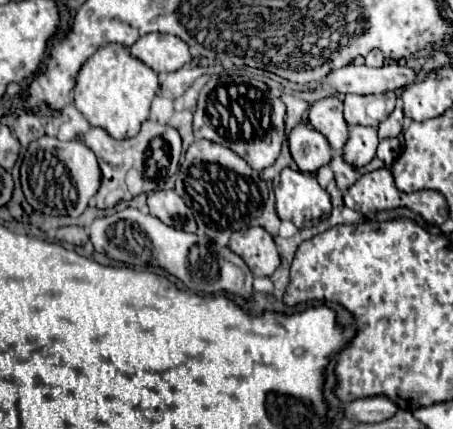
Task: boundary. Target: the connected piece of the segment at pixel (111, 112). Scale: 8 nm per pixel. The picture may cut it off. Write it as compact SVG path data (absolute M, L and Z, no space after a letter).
M118 43L102 45L80 69L74 87L74 105L90 121L104 127L116 139L134 137L148 119L150 103L158 93L158 75L144 61L136 59L128 47Z

